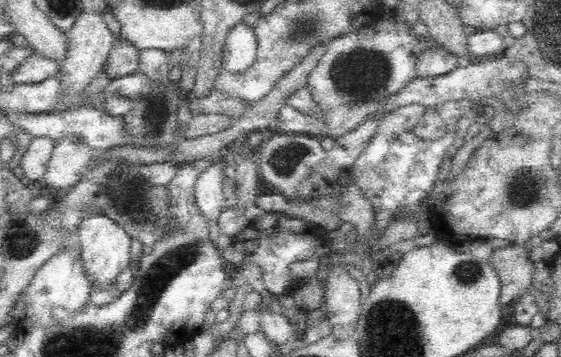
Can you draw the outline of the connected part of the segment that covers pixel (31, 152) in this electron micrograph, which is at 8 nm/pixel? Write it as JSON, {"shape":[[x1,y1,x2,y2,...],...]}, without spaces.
{"shape":[[46,136,32,138,32,142,30,142,30,146,24,152,22,162,20,162,20,166,24,168,24,174,26,174,28,182,42,184,42,178,46,176,46,170,48,170,50,156,54,152,54,142,56,140,50,140]]}

